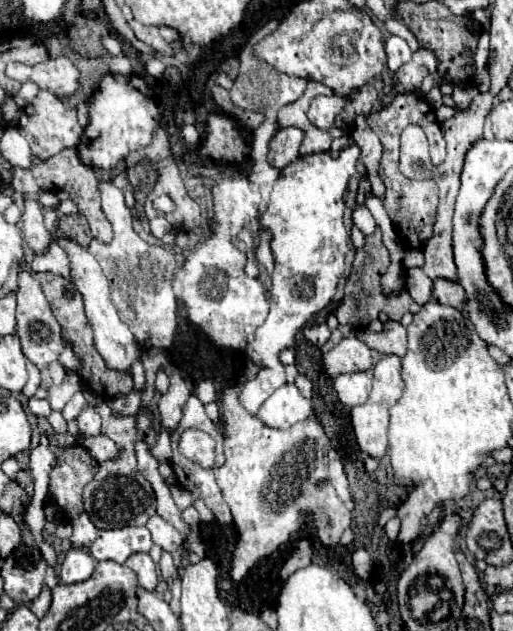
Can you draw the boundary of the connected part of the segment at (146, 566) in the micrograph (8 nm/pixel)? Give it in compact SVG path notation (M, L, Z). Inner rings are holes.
M137 552L137 554L131 554L125 562L127 568L131 568L135 574L137 574L137 580L139 580L139 586L153 592L159 584L159 578L157 578L157 570L155 570L155 564L151 560L149 554L145 552Z

